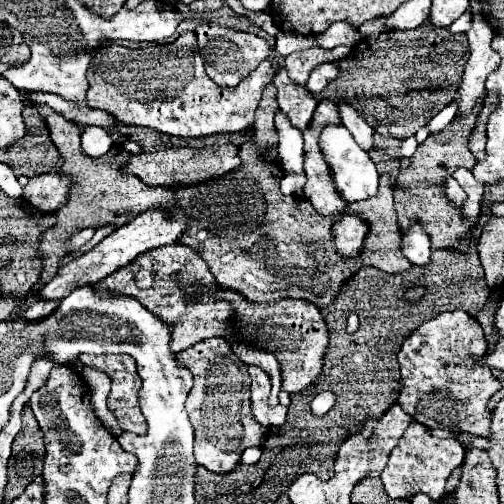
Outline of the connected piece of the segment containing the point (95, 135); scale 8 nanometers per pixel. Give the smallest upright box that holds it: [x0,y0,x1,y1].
[81,127,113,157]

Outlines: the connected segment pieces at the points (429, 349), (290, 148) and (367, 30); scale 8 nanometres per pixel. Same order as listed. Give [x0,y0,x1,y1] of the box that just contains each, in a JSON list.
[[397,311,501,437],[275,111,303,175],[359,17,383,37]]

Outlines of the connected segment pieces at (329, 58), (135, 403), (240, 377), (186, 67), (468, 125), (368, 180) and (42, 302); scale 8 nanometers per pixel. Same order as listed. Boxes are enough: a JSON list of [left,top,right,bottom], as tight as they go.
[[285,45,349,85],[81,355,147,435],[177,337,267,471],[87,31,275,137],[393,101,483,249],[319,125,379,203],[23,297,59,321]]

